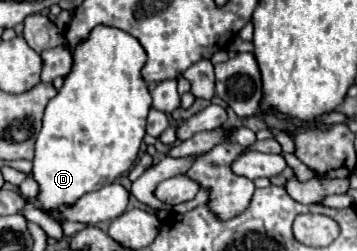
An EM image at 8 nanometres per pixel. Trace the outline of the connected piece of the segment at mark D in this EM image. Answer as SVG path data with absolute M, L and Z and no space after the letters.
M96 26L90 32L88 40L76 46L72 56L72 72L64 78L62 90L58 90L58 94L46 106L42 130L36 138L36 156L32 160L32 178L38 184L36 200L44 212L76 204L80 196L100 190L102 186L112 184L116 178L126 174L138 158L138 150L146 134L146 116L152 104L148 86L140 76L140 68L146 62L146 54L134 36L118 28Z

